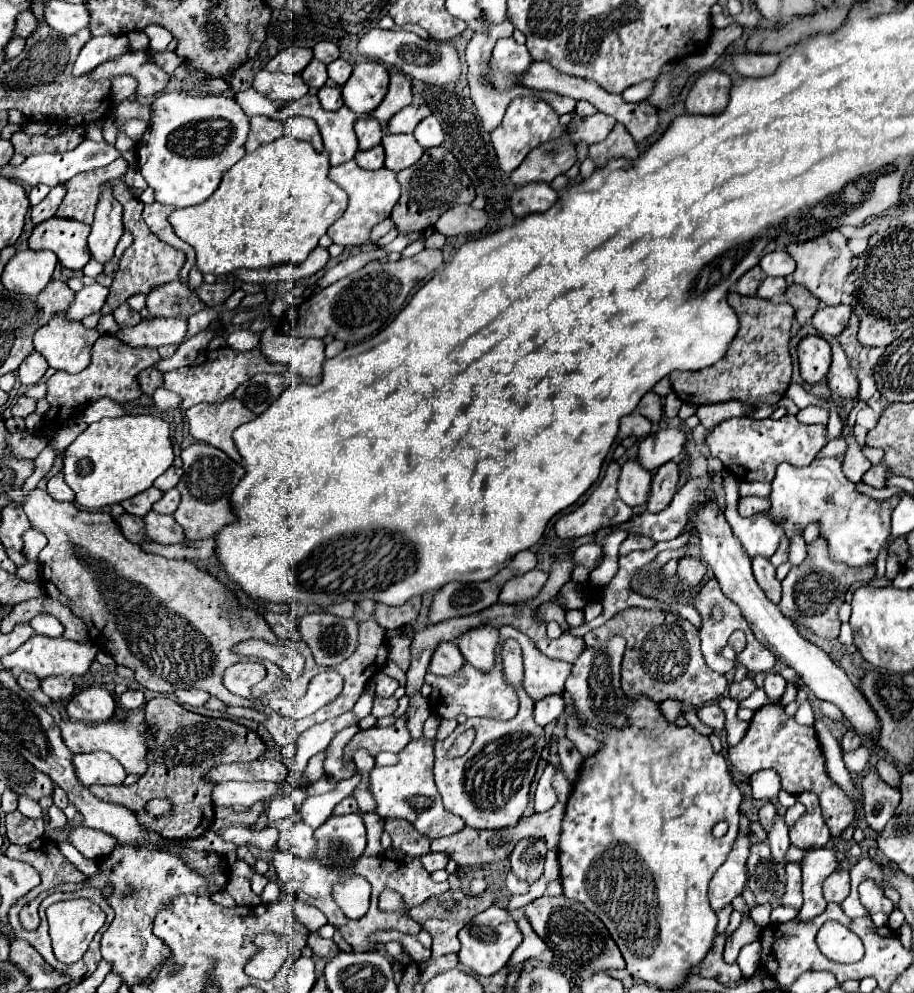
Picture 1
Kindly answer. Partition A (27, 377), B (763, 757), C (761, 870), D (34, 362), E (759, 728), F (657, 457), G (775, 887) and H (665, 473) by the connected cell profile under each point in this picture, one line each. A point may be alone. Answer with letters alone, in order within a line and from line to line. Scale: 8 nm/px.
A D
B E
C G
F
H

